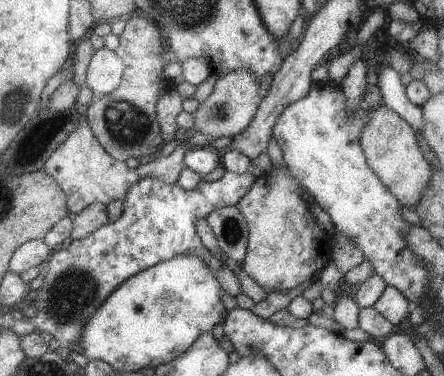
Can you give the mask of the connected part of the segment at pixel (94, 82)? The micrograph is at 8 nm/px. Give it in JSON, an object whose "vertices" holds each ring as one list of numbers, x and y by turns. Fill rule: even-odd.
{"vertices":[[100,47,90,60,85,85,98,98,110,94,120,86,124,78,125,62,114,51]]}

